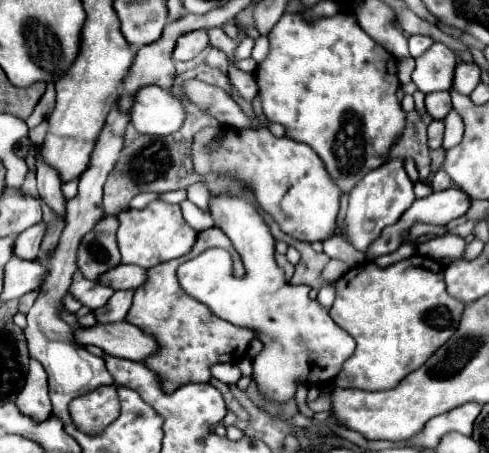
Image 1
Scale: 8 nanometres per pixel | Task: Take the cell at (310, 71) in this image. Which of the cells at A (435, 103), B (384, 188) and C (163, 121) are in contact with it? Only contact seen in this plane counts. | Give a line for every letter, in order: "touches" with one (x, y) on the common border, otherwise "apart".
A: apart
B: touches (365, 175)
C: apart

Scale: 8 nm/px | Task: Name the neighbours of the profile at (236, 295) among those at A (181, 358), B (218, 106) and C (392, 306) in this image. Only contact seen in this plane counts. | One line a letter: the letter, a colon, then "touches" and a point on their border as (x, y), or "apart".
A: touches (232, 274)
B: apart
C: touches (349, 335)

